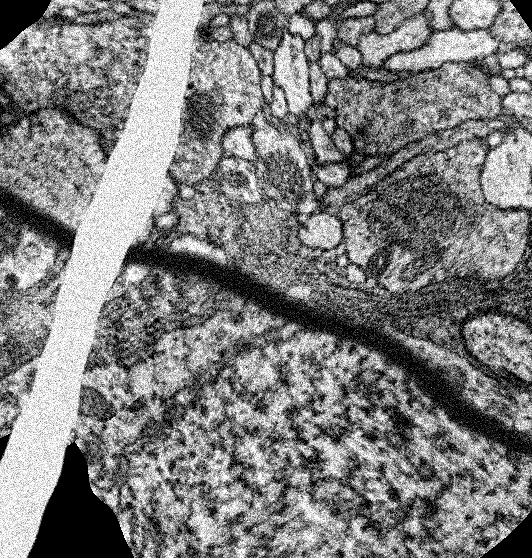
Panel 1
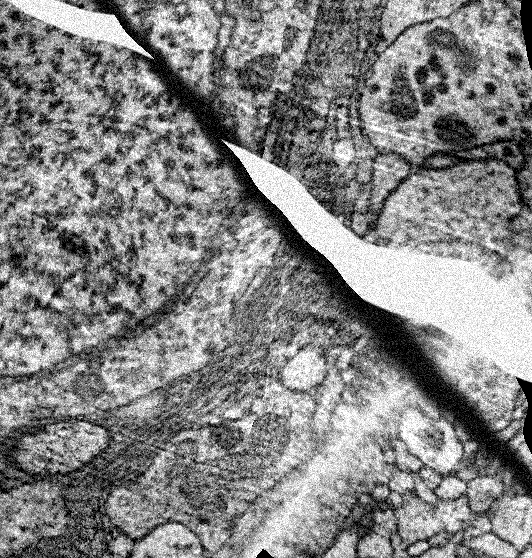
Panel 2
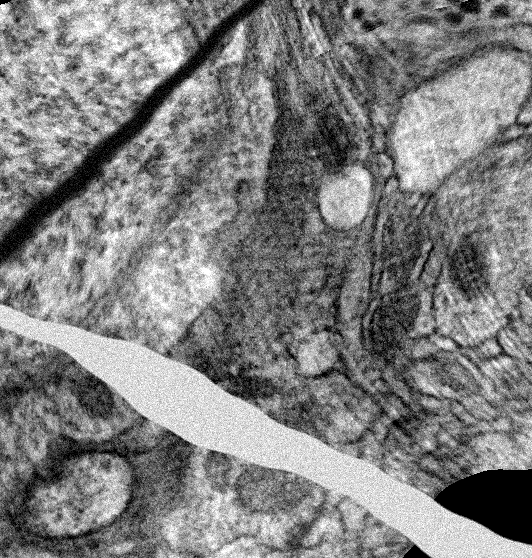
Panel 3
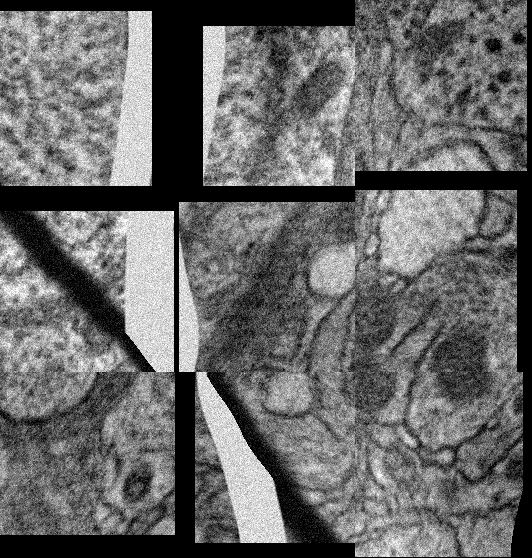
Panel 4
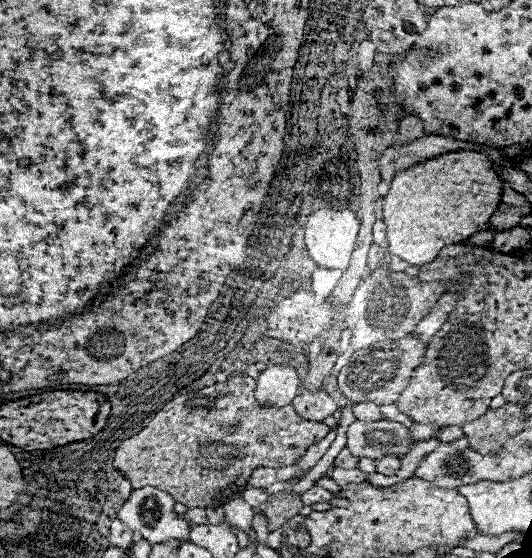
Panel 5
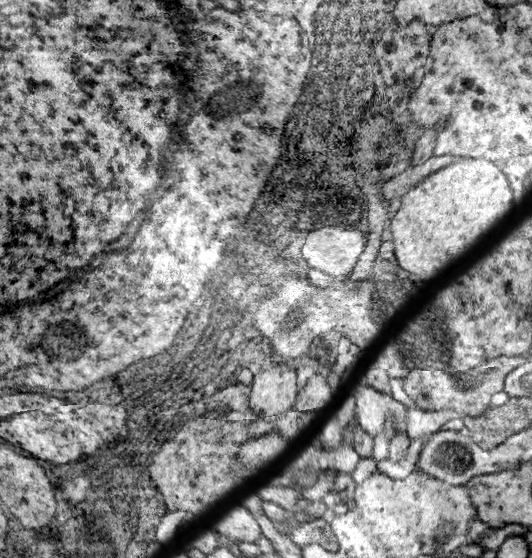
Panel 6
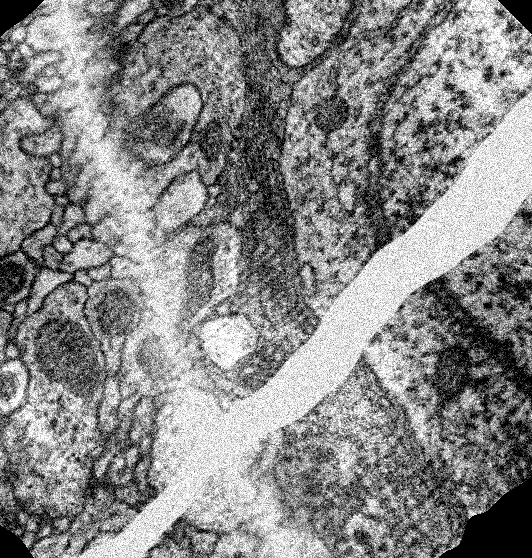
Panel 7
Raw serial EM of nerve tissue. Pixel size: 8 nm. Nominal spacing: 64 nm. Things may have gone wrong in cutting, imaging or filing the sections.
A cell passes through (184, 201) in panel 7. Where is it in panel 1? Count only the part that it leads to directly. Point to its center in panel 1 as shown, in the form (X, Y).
(320, 230)

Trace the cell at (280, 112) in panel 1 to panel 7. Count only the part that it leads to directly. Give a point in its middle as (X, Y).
(98, 274)

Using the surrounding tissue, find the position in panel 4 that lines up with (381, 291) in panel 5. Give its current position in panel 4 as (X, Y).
(363, 304)

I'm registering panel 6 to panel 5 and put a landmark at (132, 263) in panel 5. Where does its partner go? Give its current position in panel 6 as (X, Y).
(108, 262)

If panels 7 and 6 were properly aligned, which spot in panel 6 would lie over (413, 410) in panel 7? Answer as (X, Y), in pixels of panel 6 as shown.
(277, 113)

